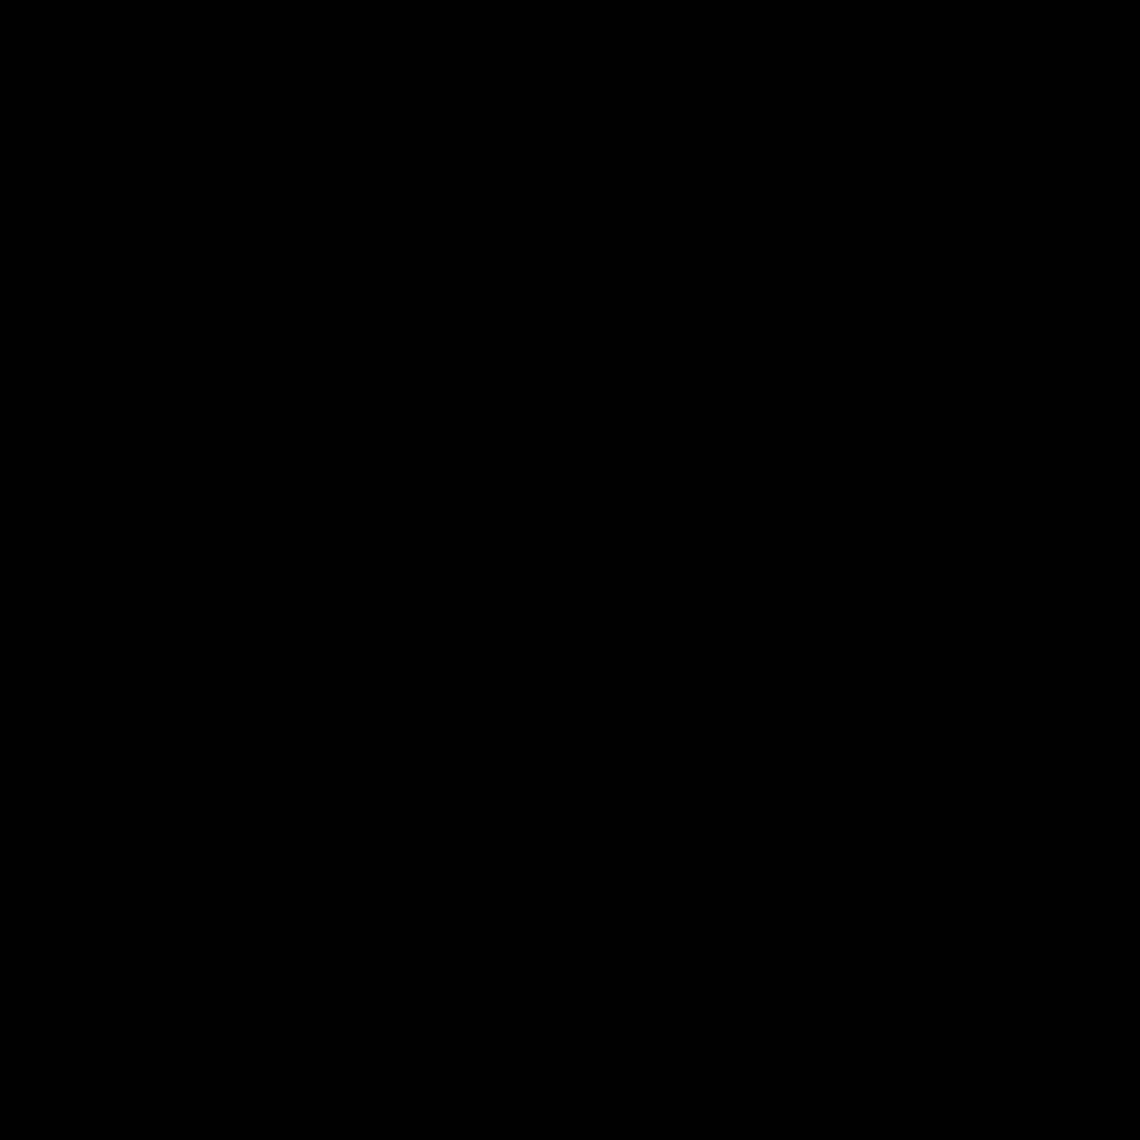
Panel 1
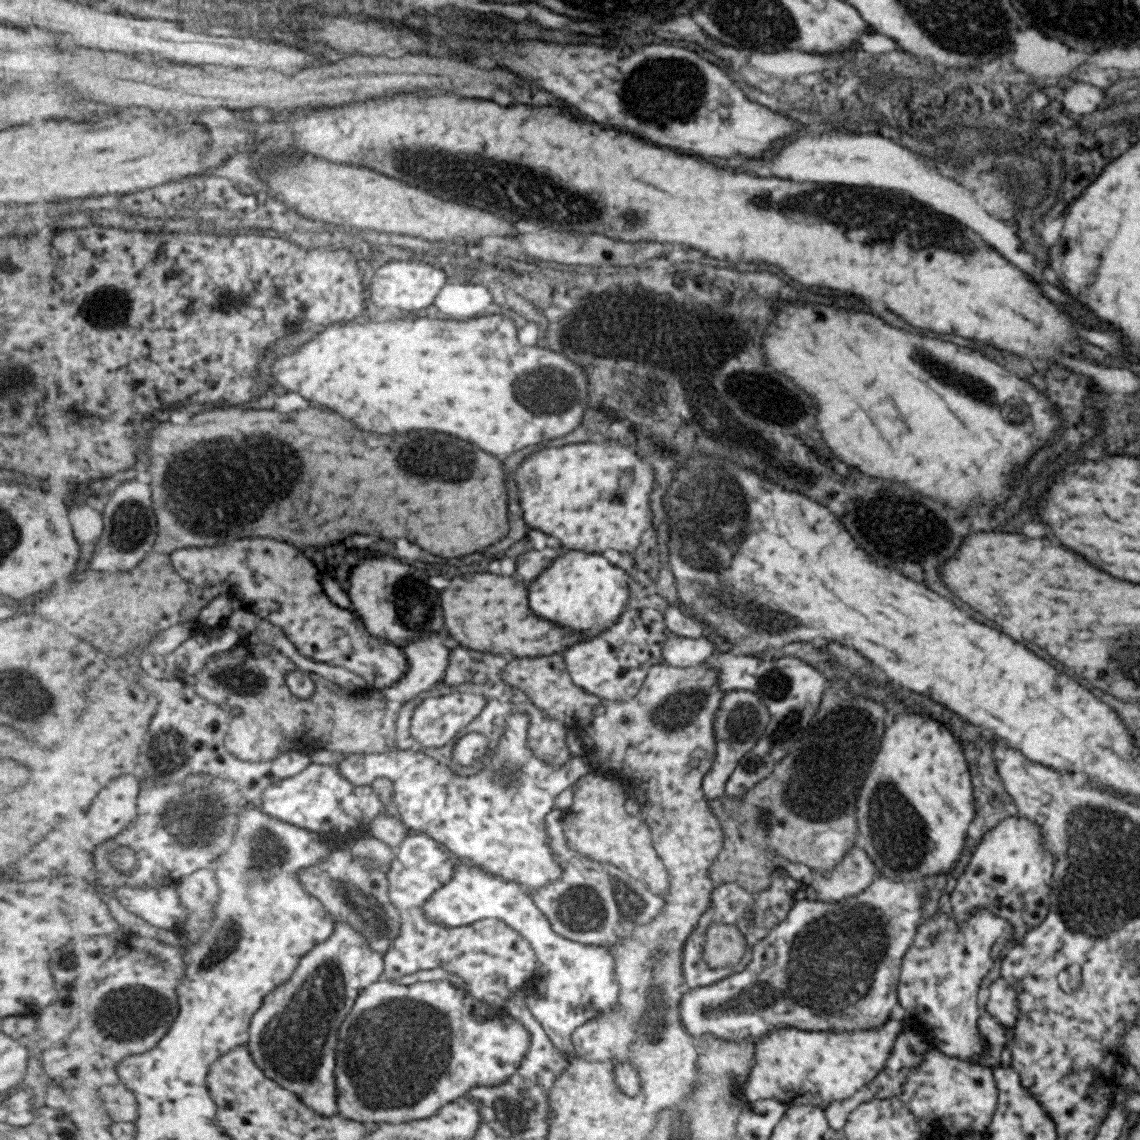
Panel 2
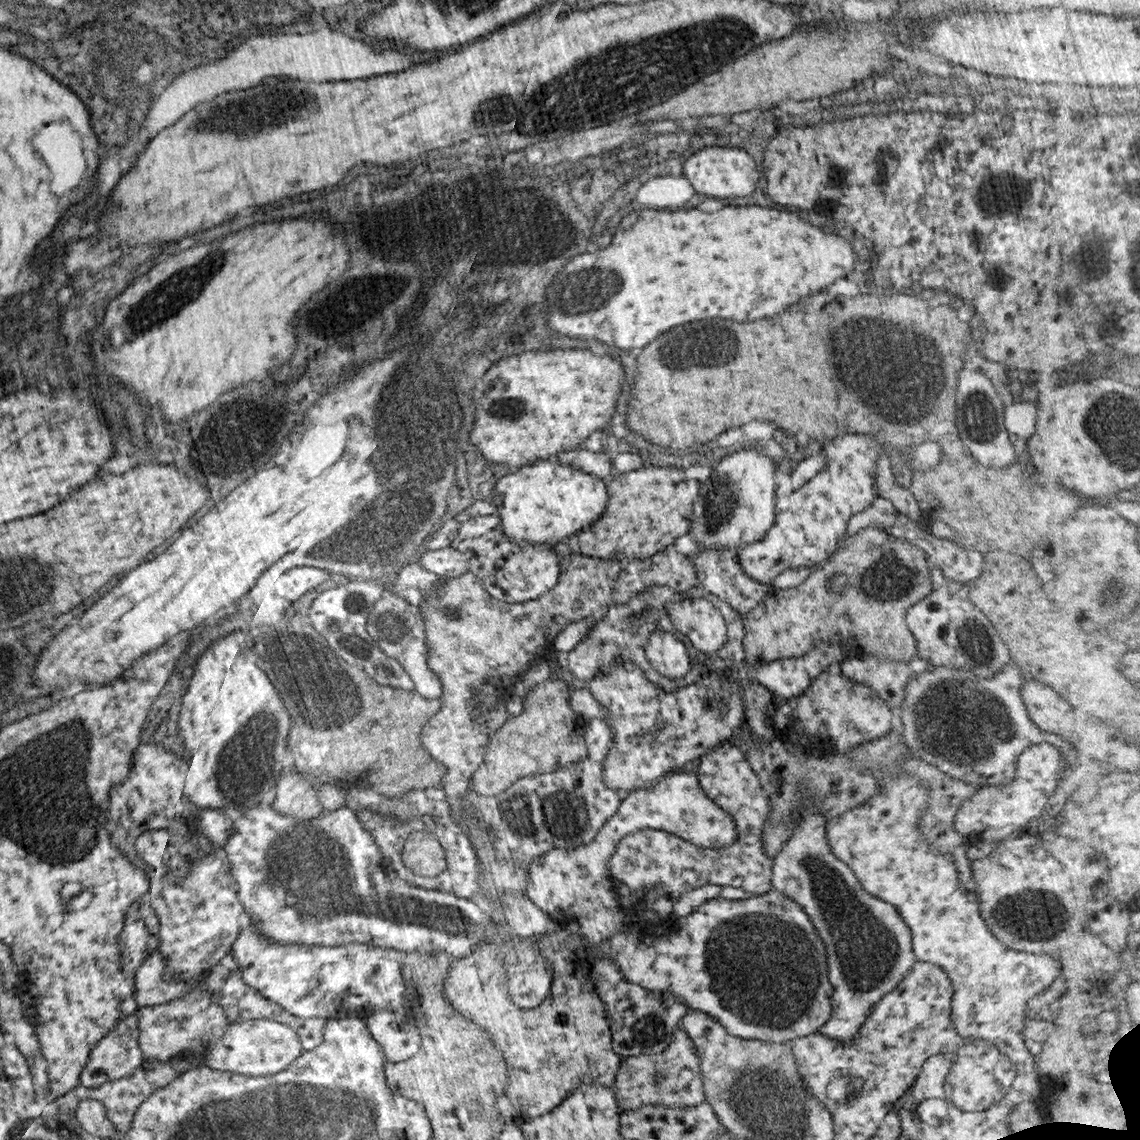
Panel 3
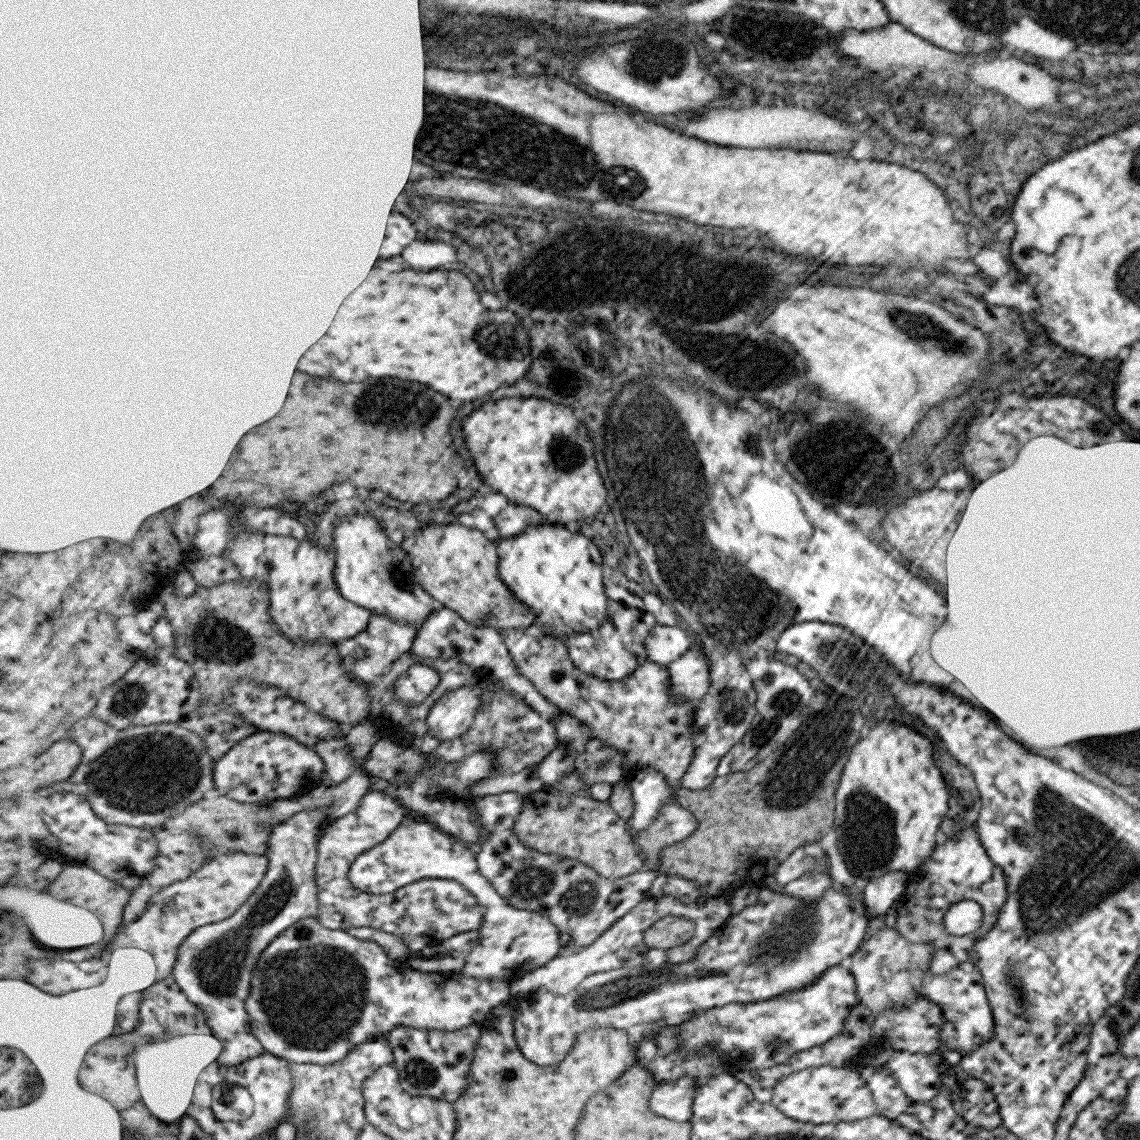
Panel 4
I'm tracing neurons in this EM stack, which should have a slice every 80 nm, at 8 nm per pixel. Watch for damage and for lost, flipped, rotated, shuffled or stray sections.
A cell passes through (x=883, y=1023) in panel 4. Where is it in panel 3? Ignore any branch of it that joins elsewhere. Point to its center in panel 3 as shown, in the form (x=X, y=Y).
(x=153, y=989)

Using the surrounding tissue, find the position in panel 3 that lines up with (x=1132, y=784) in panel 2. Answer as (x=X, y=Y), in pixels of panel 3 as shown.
(x=24, y=708)

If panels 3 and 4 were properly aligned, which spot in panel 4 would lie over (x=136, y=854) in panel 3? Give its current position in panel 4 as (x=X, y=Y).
(x=978, y=923)

